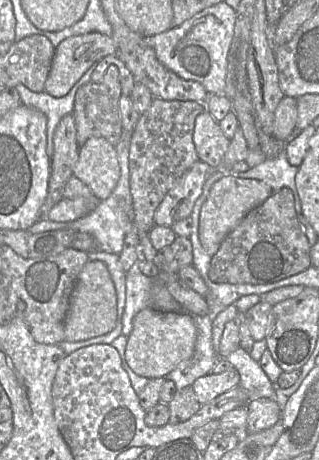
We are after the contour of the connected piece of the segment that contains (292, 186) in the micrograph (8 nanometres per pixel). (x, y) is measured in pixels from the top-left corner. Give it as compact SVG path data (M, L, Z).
M285 145L282 152L274 159L266 159L263 163L246 172L236 172L241 178L256 179L269 185L273 192L278 192L282 188L289 188L295 200L295 210L300 219L302 214L302 206L300 197L297 191L295 178L299 167L289 163Z

